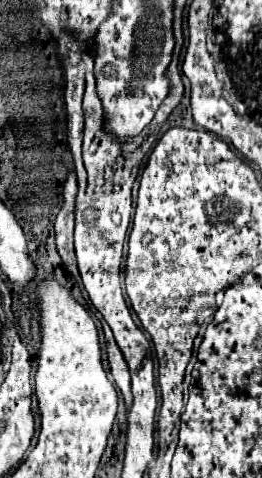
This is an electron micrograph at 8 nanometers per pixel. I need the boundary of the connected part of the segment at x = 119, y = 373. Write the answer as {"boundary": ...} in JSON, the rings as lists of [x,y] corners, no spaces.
{"boundary":[[[105,333],[105,341],[107,341],[107,359],[109,359],[109,367],[111,367],[111,375],[117,383],[117,389],[121,391],[123,399],[125,399],[125,407],[129,411],[131,403],[133,403],[133,395],[131,395],[131,379],[129,379],[129,369],[127,363],[123,359],[121,349],[117,347],[113,335]]]}

